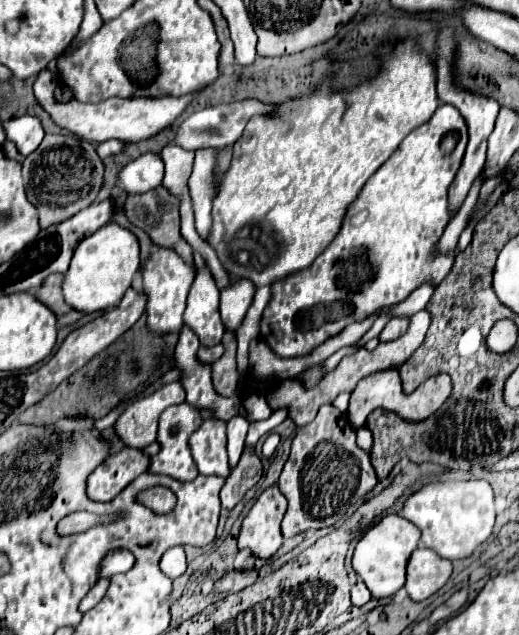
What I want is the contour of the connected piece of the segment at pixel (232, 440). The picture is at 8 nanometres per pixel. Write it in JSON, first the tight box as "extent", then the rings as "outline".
{"extent":[227,416,249,469],"outline":[[[236,416],[227,425],[227,455],[229,455],[229,469],[233,469],[241,457],[243,445],[245,445],[245,435],[247,435],[249,423]]]}

